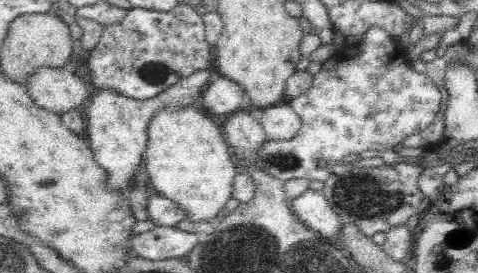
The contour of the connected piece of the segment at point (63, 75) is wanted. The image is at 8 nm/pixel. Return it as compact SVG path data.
M68 67L38 70L34 77L28 83L25 83L25 86L29 88L31 98L39 107L60 115L75 109L83 110L91 99L91 89L86 87L85 81L81 77L77 77L74 71Z

